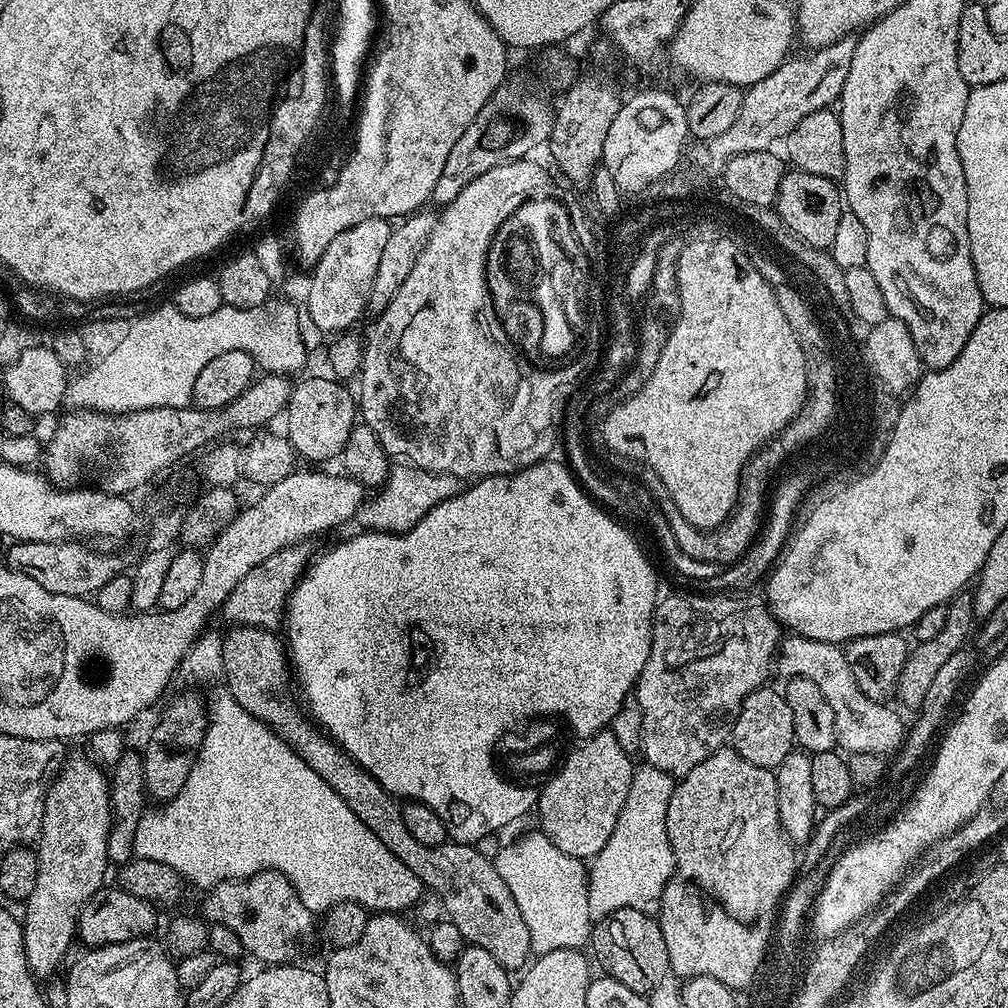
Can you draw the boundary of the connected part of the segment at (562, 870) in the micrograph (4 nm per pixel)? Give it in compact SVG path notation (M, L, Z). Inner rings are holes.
M536 830L534 840L528 840L524 835L522 837L524 844L521 844L519 839L514 840L516 852L512 852L512 847L508 843L503 845L508 852L501 849L504 853L504 860L508 860L508 864L504 864L504 872L508 872L508 876L504 876L502 880L513 894L518 910L522 912L527 929L530 930L533 953L543 956L556 949L578 950L585 947L591 939L594 922L594 918L589 914L588 882L590 876L585 863L575 856L566 855L564 851L557 850L548 836L541 831Z

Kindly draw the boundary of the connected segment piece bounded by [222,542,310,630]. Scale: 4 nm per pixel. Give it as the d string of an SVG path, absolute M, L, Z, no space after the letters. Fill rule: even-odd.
M307 543L291 544L282 550L278 550L278 554L274 554L270 558L266 558L266 562L262 562L258 566L254 566L250 570L250 574L246 574L246 578L242 578L242 582L238 582L238 586L234 586L234 590L226 598L222 615L229 621L232 626L259 626L269 630L275 629L276 623L281 623L282 617L285 615L288 598L292 595L296 584L304 575L309 563Z

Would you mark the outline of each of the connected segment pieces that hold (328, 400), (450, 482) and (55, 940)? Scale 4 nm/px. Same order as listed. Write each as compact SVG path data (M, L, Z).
M316 376L313 380L297 383L292 389L286 409L288 430L286 437L292 444L297 457L305 456L308 460L332 460L343 453L346 438L358 422L358 400L347 388L348 384L336 378Z
M408 464L396 467L388 475L382 496L367 499L356 511L354 520L361 529L379 532L408 532L434 506L461 491L459 477L442 476Z
M82 754L70 757L54 780L55 776L44 793L36 858L38 886L34 886L34 894L30 894L23 905L22 915L26 962L37 978L57 975L56 967L63 962L72 939L77 939L80 912L93 903L92 895L103 886L104 875L110 869L108 835L112 811L108 797L109 777L101 765Z

